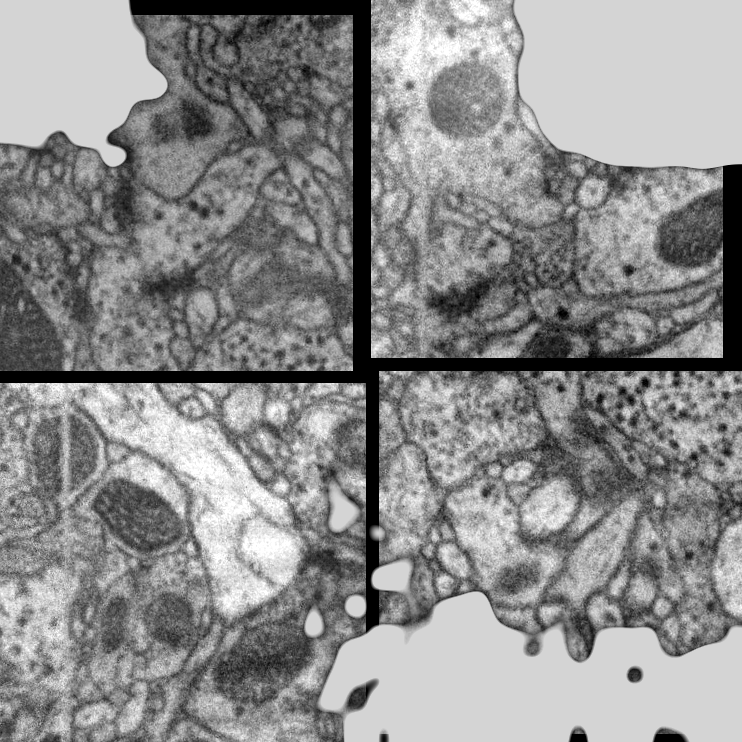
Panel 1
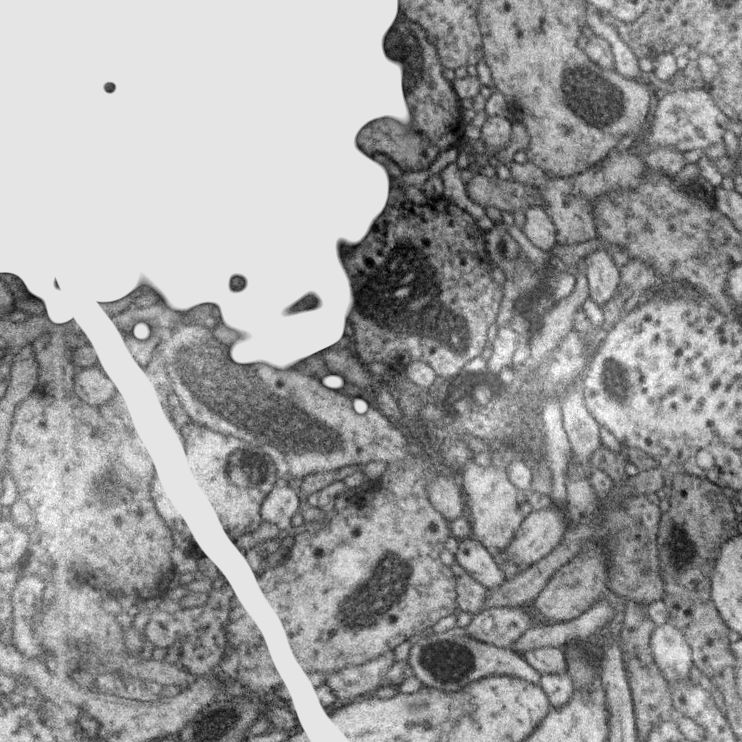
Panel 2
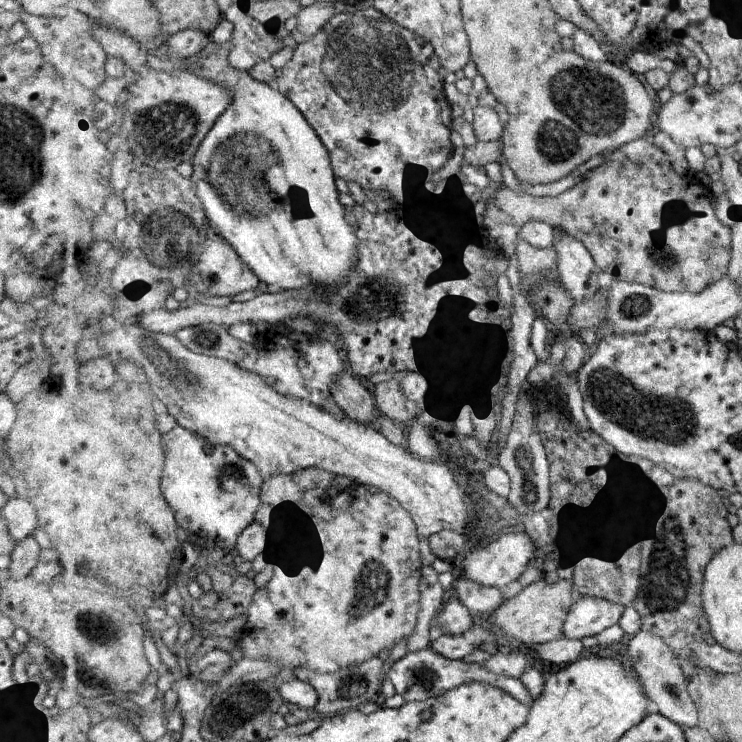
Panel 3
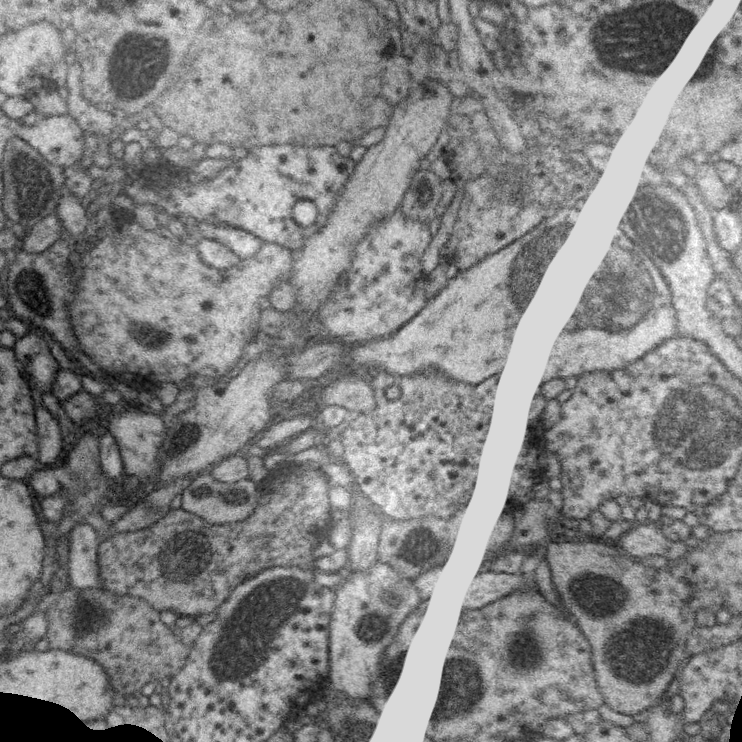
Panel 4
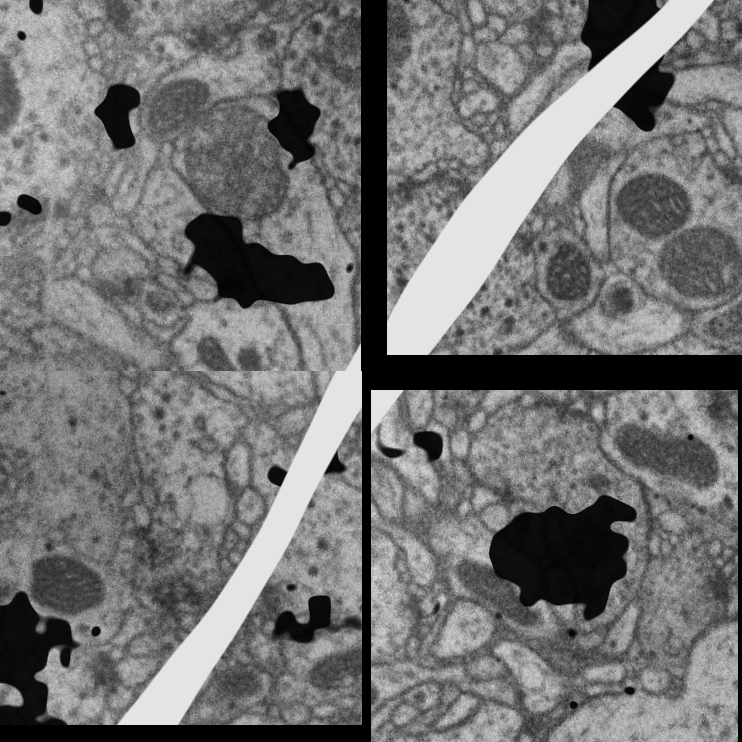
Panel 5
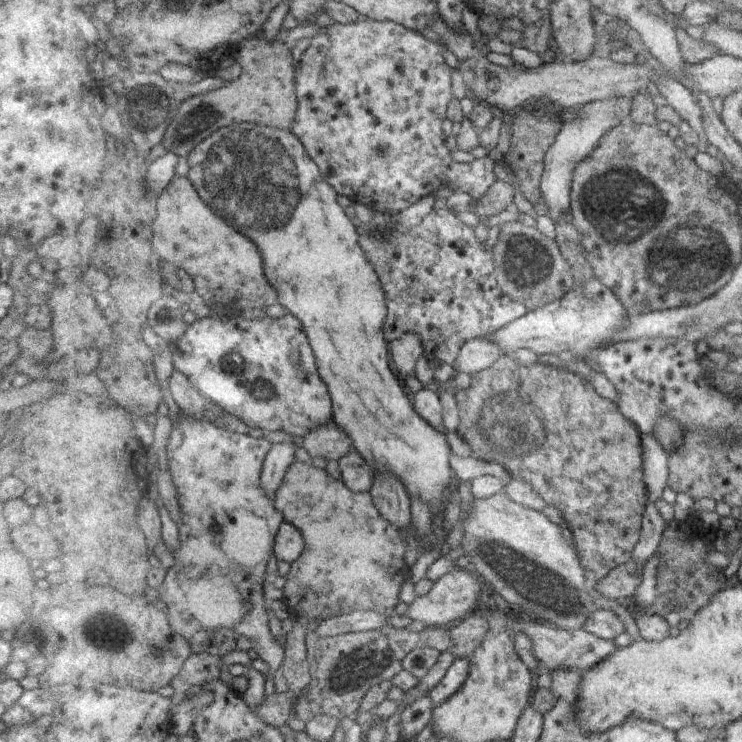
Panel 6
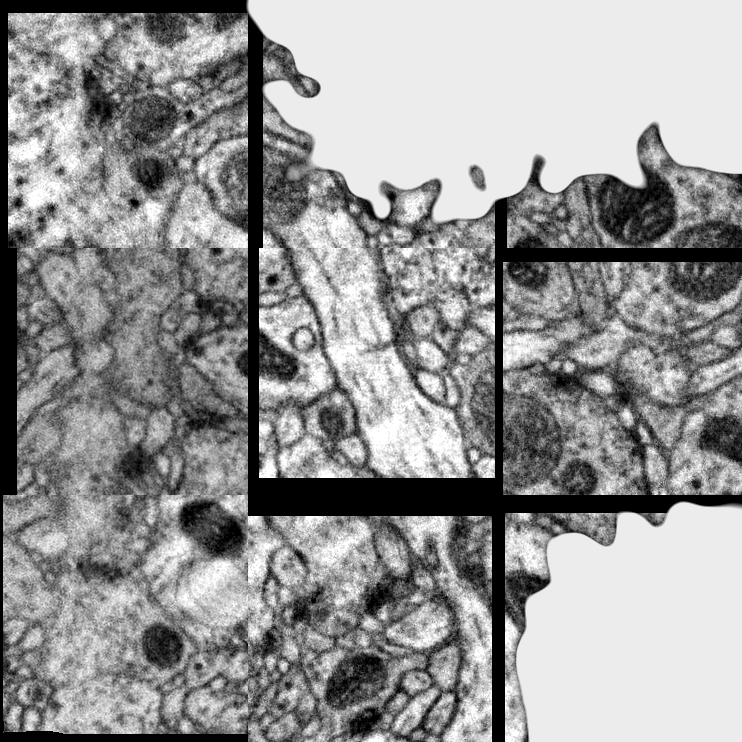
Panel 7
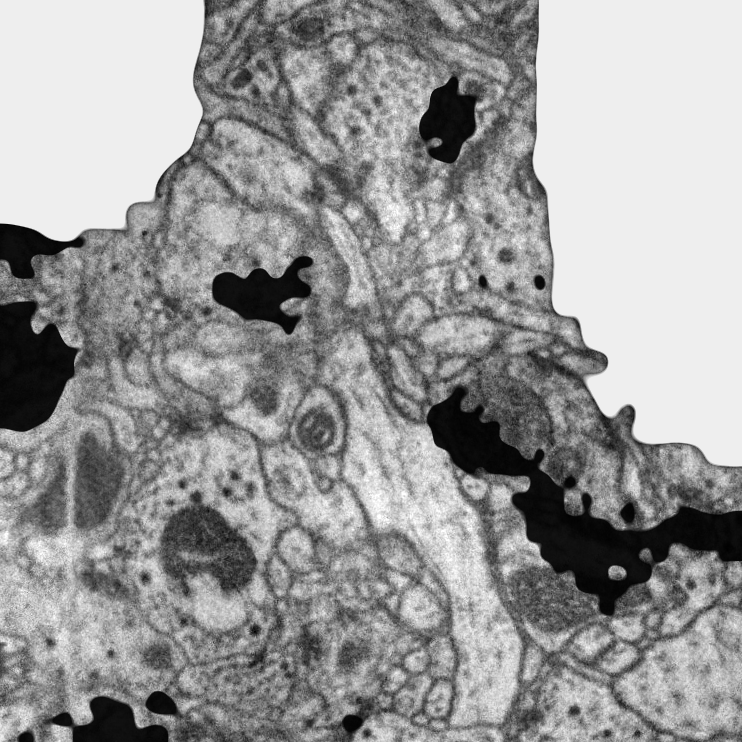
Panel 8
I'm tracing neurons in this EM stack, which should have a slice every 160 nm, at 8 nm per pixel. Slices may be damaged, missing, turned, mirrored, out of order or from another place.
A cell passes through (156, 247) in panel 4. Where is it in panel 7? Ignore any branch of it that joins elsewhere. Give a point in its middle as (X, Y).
(337, 541)

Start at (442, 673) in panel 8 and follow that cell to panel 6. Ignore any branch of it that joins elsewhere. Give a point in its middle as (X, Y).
(469, 635)

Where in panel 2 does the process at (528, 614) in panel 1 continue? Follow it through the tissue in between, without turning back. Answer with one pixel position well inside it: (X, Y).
(502, 626)

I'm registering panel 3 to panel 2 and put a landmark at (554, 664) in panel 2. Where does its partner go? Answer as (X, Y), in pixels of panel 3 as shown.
(532, 676)

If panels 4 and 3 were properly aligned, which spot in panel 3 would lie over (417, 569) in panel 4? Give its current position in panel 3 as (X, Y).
(564, 280)

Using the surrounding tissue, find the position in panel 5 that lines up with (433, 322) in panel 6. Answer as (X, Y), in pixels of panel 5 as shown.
(473, 325)

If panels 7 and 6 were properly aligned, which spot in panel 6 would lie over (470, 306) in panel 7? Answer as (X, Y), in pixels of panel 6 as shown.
(458, 323)

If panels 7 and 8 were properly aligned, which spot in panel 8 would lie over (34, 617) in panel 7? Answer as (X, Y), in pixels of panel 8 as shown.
(31, 626)

